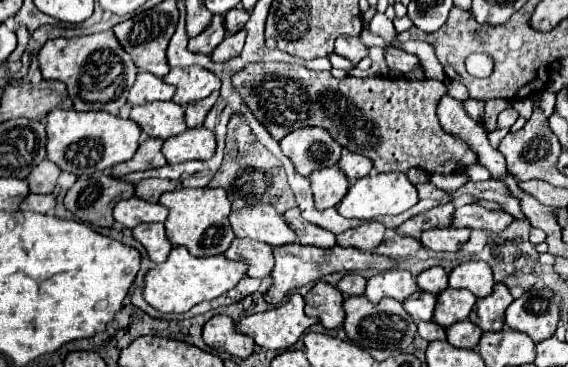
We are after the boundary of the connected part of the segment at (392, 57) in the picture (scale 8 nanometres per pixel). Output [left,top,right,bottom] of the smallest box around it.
[383,44,423,74]

